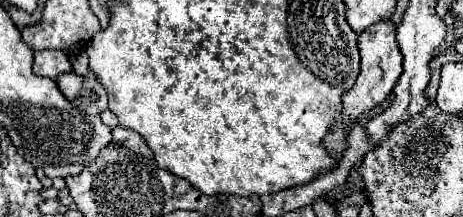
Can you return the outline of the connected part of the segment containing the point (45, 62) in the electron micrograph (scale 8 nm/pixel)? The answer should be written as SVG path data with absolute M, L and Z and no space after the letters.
M34 51L34 73L56 79L60 73L70 73L72 65L62 51Z

